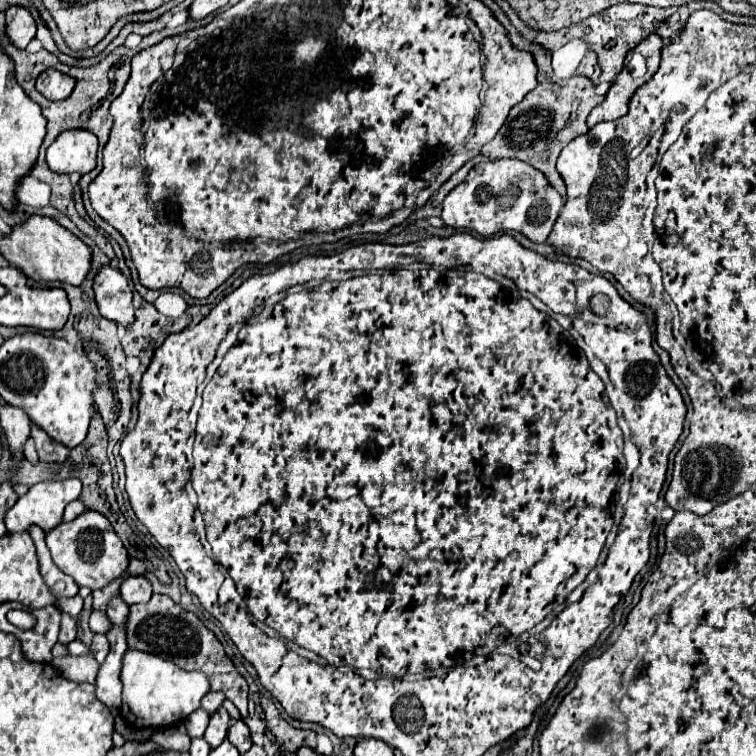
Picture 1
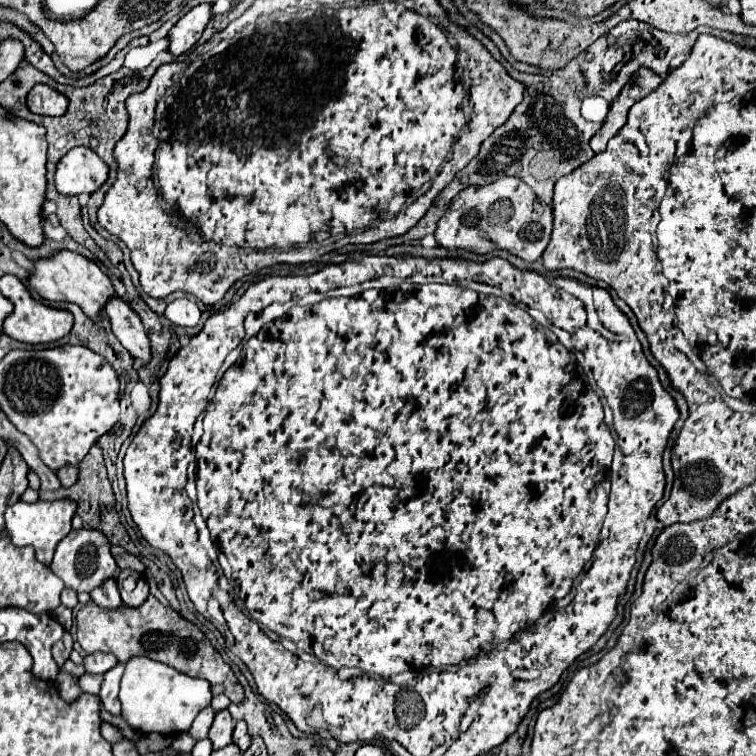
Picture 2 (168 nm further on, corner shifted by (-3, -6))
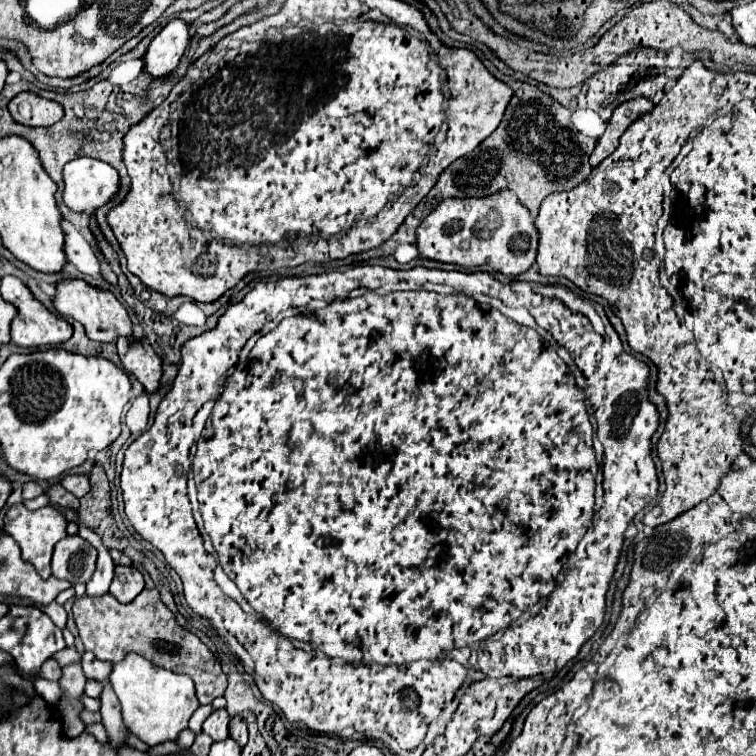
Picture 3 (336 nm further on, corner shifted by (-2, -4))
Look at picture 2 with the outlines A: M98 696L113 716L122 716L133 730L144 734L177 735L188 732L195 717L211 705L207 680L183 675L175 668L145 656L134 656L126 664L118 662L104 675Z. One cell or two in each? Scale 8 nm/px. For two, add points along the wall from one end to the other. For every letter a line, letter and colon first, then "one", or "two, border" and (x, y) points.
A: two, border (124, 665), (117, 694), (120, 703), (120, 714)

